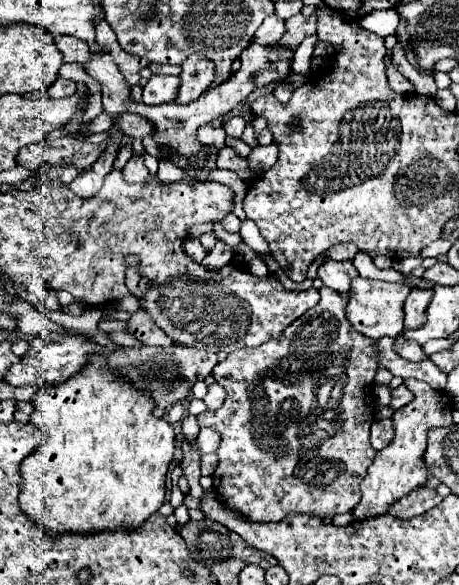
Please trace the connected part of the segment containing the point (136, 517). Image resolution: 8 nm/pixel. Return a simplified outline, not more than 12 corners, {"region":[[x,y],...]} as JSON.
{"region":[[93,358],[33,398],[19,504],[45,534],[135,530],[175,432]]}

